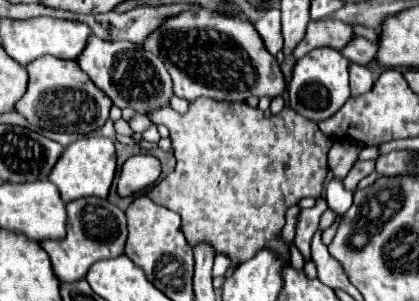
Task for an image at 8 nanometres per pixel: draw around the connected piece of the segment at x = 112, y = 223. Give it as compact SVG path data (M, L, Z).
M86 196L86 198L78 198L66 204L66 212L68 212L66 236L60 240L40 242L40 246L50 256L52 270L60 282L82 280L94 262L124 254L128 230L126 230L126 216L118 206L114 206L106 198Z

